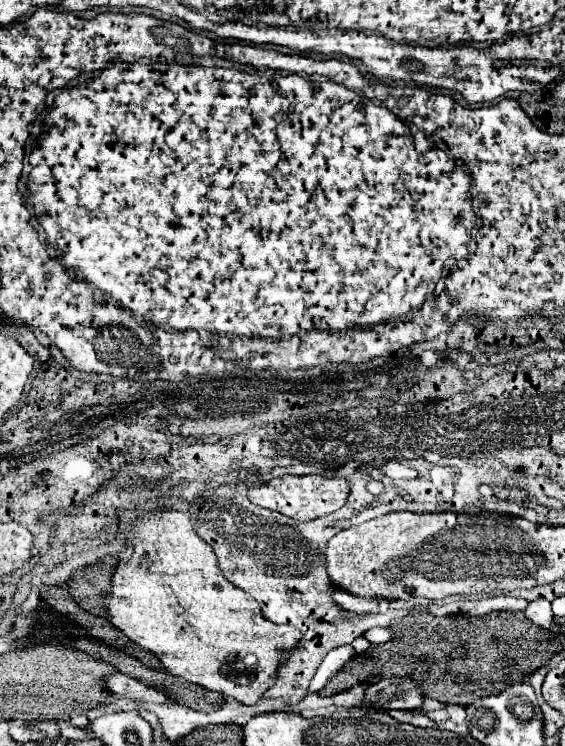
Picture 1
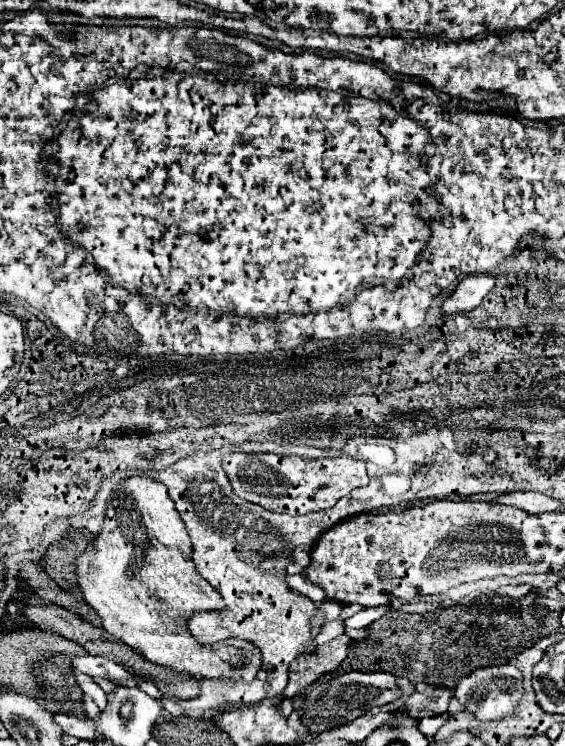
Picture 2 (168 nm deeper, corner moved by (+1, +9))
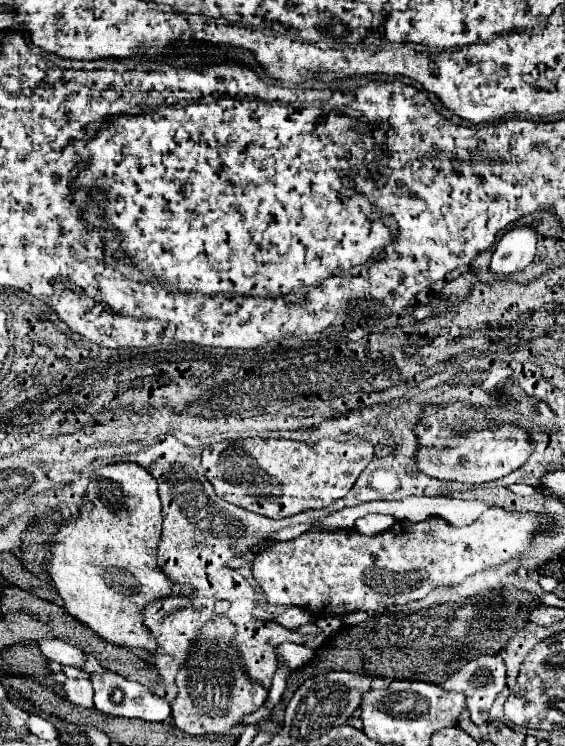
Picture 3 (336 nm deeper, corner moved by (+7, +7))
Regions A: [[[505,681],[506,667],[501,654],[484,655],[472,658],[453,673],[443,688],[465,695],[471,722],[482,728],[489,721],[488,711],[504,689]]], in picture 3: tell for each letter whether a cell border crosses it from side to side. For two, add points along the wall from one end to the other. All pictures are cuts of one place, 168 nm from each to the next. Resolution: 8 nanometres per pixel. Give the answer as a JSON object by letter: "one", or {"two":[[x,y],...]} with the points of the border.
{"A":"one"}

